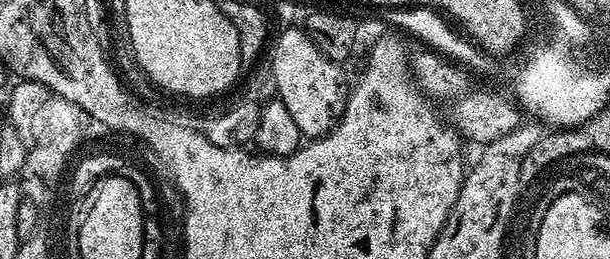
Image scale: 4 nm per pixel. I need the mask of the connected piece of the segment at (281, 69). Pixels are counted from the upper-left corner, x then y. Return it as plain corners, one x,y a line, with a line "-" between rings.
286,28
274,42
274,55
268,60
273,74
277,101
288,108
296,128
300,128
303,139
313,140
329,134
338,124
342,109
346,107
347,91
342,90
342,74
339,63
328,60
316,44
307,36
305,29

